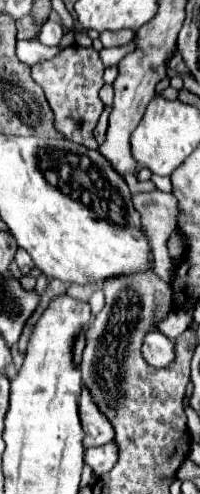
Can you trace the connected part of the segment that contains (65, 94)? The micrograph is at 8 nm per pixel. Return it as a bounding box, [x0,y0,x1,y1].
[31,45,103,149]

